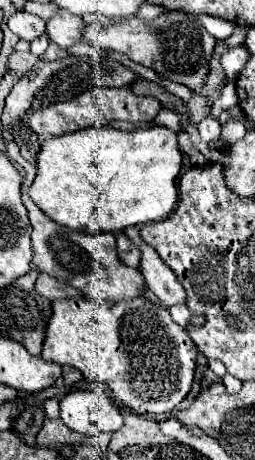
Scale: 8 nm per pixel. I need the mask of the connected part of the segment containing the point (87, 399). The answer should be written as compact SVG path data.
M74 390L60 402L62 422L84 436L116 432L122 428L118 406L104 394L92 390Z

